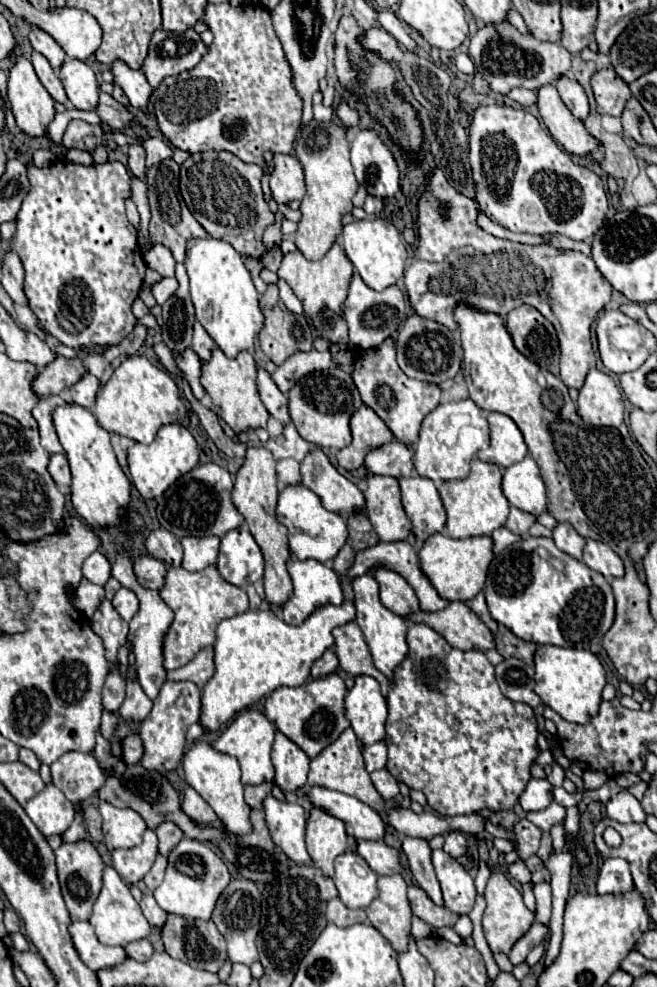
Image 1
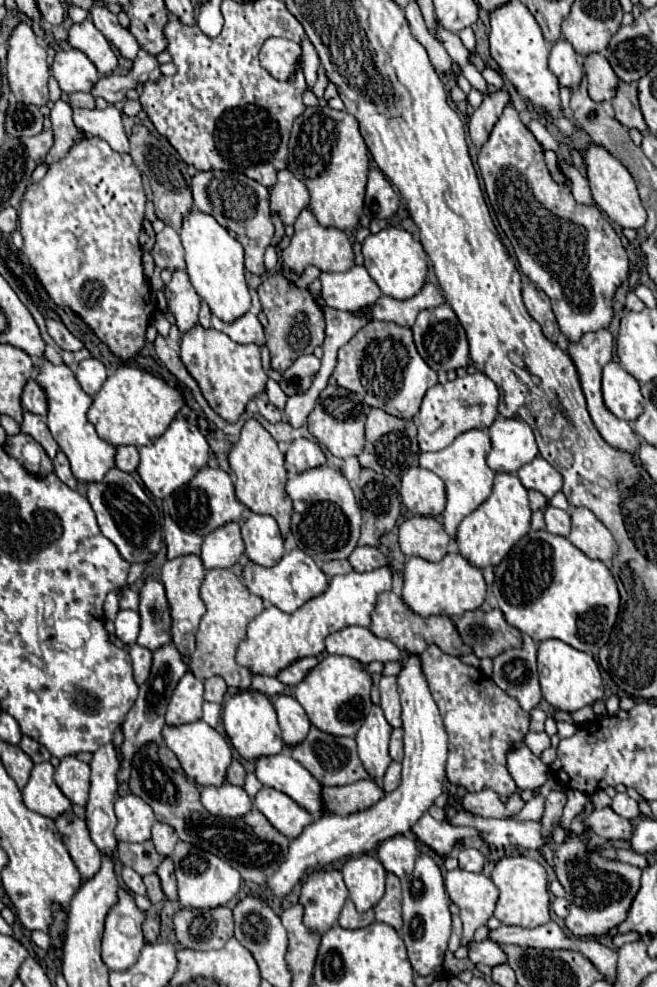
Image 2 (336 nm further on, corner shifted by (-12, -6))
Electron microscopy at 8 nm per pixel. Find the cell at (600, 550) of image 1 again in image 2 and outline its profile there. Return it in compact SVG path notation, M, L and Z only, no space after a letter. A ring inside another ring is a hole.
M582 506L572 508L570 518L572 530L568 534L568 540L576 548L580 548L588 558L596 558L602 562L612 560L616 544L608 528L604 528L604 524L600 524L600 520L596 520L596 516L592 516L592 512L588 512L588 508Z

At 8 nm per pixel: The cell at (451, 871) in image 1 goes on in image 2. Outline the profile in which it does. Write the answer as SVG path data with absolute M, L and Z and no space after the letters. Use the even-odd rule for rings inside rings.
M460 868L446 872L444 886L452 902L460 908L460 918L464 922L462 944L468 944L476 928L486 924L488 918L494 914L498 902L498 888L488 876L464 872Z

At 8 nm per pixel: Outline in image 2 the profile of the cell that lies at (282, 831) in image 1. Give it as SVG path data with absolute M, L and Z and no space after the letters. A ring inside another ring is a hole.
M268 786L258 790L258 794L254 796L254 806L268 818L268 822L276 830L284 832L284 836L288 836L288 838L296 838L304 830L304 826L312 824L312 820L314 820L288 794L280 792L276 788L268 788Z

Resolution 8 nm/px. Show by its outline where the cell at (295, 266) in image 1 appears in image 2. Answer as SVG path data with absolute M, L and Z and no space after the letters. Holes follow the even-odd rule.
M304 208L300 216L294 222L294 238L286 250L282 250L282 262L286 268L294 270L298 276L306 270L306 266L316 266L324 272L346 272L354 266L354 252L352 252L352 240L344 230L338 228L326 228L318 224L316 216L310 208Z

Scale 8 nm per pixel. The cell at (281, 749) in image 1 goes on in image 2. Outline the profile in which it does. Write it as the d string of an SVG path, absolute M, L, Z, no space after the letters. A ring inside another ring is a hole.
M278 694L274 700L274 708L278 712L282 738L286 740L286 744L296 744L296 740L304 740L310 728L310 720L302 704L292 694Z

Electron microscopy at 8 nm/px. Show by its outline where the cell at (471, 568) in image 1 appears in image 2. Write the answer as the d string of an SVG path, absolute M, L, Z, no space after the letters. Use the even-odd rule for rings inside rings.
M446 554L440 562L428 562L424 558L408 558L404 564L404 582L402 582L402 602L416 614L428 616L460 616L468 610L476 610L482 606L486 598L486 582L480 568L472 568L460 554Z

